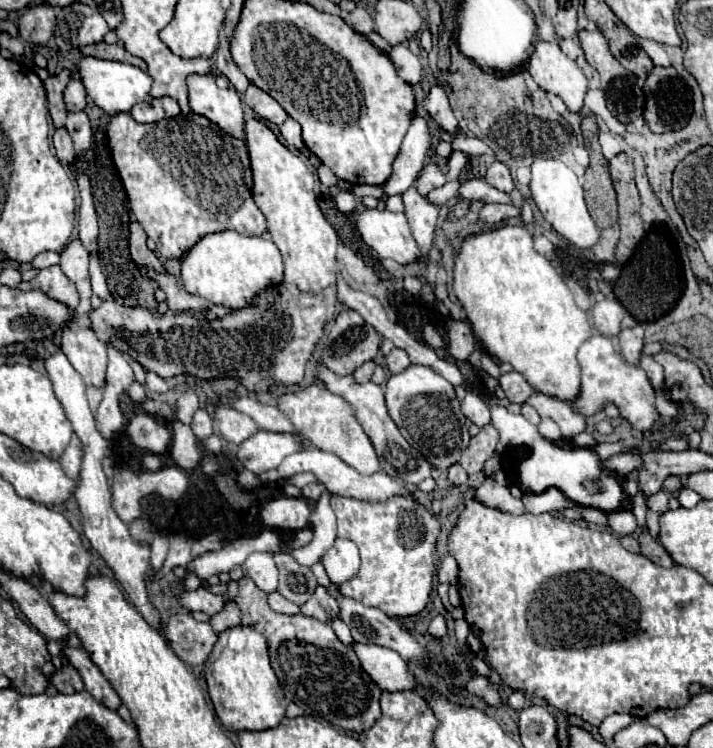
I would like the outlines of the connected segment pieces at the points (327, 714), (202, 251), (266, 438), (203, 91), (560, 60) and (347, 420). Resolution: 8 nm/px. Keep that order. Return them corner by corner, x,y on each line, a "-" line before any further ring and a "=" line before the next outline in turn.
241,578
239,580
239,594
237,594
237,604
243,612
243,624
255,628
269,640
269,656
271,656
271,666
281,682
281,688
285,692
285,698
289,702
295,702
305,710
305,714
317,718
317,720
327,720
333,726
339,726
349,732
365,732
369,730
379,718
381,718
381,688
363,672
359,658
355,656
353,648
343,644
333,628
325,622
319,622
315,618
307,616
287,616
287,614
277,614
267,606
267,594
255,586
251,578
=
233,230
201,238
181,260
181,280
189,294
201,296
217,306
241,310
253,304
263,290
283,282
283,260
279,248
261,236
243,236
=
259,430
255,436
239,444
237,458
253,474
273,470
287,454
301,450
301,438
295,434
273,434
=
189,74
187,90
189,106
195,114
209,118
235,138
245,138
243,106
235,88
231,90
217,88
213,74
=
535,42
535,52
527,62
527,70
543,90
561,96
571,112
581,112
587,78
577,62
561,52
557,42
=
305,386
305,388
291,388
283,394
279,394
277,408
291,420
291,424
319,450
331,452
339,456
343,462
347,462
351,468
355,468
361,474
375,474
379,472
379,460
371,446
371,440
359,426
359,422
353,416
351,406
343,402
343,398
331,394
327,388
321,386

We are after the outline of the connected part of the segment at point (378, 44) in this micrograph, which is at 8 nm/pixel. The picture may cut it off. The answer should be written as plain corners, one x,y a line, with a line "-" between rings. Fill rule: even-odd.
369,32
369,34
365,34
365,38
367,38
377,50
381,50
383,54
389,54
389,52
391,52
391,44
389,44
387,40
383,40
377,32

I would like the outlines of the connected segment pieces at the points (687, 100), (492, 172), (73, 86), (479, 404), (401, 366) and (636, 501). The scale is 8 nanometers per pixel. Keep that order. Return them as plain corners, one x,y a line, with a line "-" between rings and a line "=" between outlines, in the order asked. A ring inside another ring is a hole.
655,66
643,86
647,96
645,122
653,132
671,132
683,128
693,112
691,88
673,66
=
493,162
489,168
487,168
487,176
485,176
487,184
505,192
505,194
511,194
515,184
511,180
511,174
509,174
509,168
501,162
=
71,80
69,86
65,88
63,96
67,102
67,110
83,110
87,106
87,92
85,92
81,80
=
467,392
465,398
461,400
461,412
477,426
485,426
489,424
489,408
487,404
481,400
479,394
475,392
=
393,348
391,354
385,356
385,360
387,360
387,368
393,374
399,374
399,372
403,372
403,370
407,370
411,366
411,360
409,360
407,352
401,350
401,348
=
639,492
633,496
633,514
639,526
645,526
645,510
647,510
647,502
645,502
645,496

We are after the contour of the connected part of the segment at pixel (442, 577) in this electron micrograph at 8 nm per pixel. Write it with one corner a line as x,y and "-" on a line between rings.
447,554
443,558
437,576
439,576
439,582
447,582
447,584
451,584
451,580
457,580
457,562
453,556

